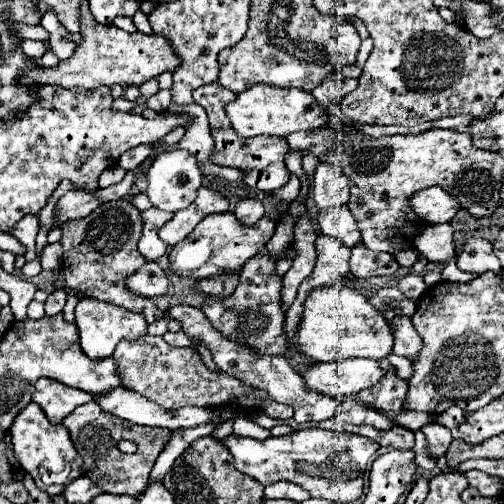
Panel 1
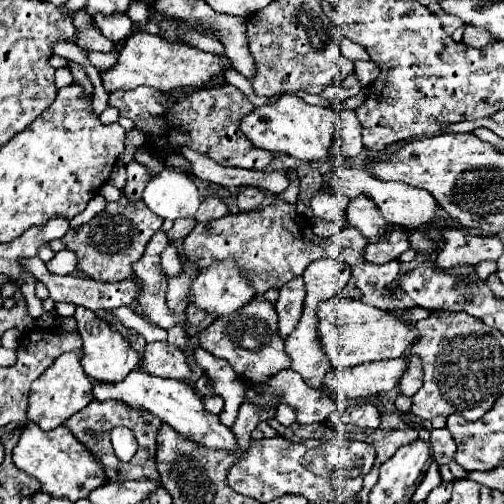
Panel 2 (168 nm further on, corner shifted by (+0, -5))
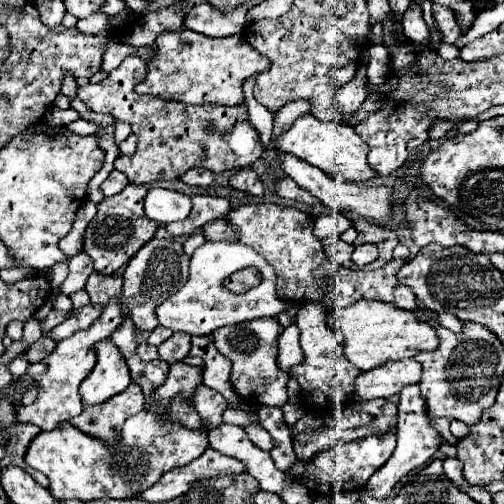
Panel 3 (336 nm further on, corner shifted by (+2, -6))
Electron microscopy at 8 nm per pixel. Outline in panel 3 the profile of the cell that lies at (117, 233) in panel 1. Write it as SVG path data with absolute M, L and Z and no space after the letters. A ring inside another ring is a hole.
M127 184L121 194L113 196L113 198L103 198L97 204L99 210L97 210L97 216L89 222L89 226L85 230L85 248L83 248L93 258L97 272L109 276L109 274L123 270L127 266L127 262L131 260L131 256L155 236L159 224L149 220L143 212L145 194L147 194L145 186Z

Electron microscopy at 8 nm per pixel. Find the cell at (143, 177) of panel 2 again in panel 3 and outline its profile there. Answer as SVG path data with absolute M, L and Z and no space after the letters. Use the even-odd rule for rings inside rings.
M125 58L121 66L99 84L79 86L77 98L93 112L107 112L117 120L133 126L137 134L137 150L133 156L119 156L115 170L123 172L133 184L149 184L155 180L173 180L191 168L207 168L209 172L239 170L251 166L261 154L263 146L259 132L249 122L247 106L219 106L219 104L181 104L159 98L145 98L133 88L145 80L147 64L141 58Z

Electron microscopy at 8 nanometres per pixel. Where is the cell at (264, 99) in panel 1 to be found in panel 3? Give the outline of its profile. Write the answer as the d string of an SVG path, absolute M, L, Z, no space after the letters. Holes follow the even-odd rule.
M303 114L301 118L297 118L293 128L289 128L285 134L281 134L281 138L277 138L277 148L281 152L293 154L293 156L321 168L323 172L327 172L329 176L333 176L337 180L369 182L379 176L367 164L369 146L355 134L355 130L351 126L333 124L333 122L317 122L317 118L313 118L311 114Z

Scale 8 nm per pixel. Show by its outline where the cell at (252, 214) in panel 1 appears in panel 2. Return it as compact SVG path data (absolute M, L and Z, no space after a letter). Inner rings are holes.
M241 187L239 189L239 211L255 211L263 203L263 191L257 187Z

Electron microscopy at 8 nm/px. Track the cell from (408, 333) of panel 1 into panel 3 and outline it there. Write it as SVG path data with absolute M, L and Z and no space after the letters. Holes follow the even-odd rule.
M407 386L405 390L401 390L399 394L399 414L397 414L397 448L393 452L393 458L389 458L389 462L385 466L381 466L381 470L377 470L377 474L373 474L373 478L369 478L367 488L373 496L387 500L387 496L391 494L393 486L411 470L415 470L417 466L423 466L429 458L433 458L439 450L439 446L443 444L441 434L433 428L431 418L427 416L427 404L419 394L419 386Z

